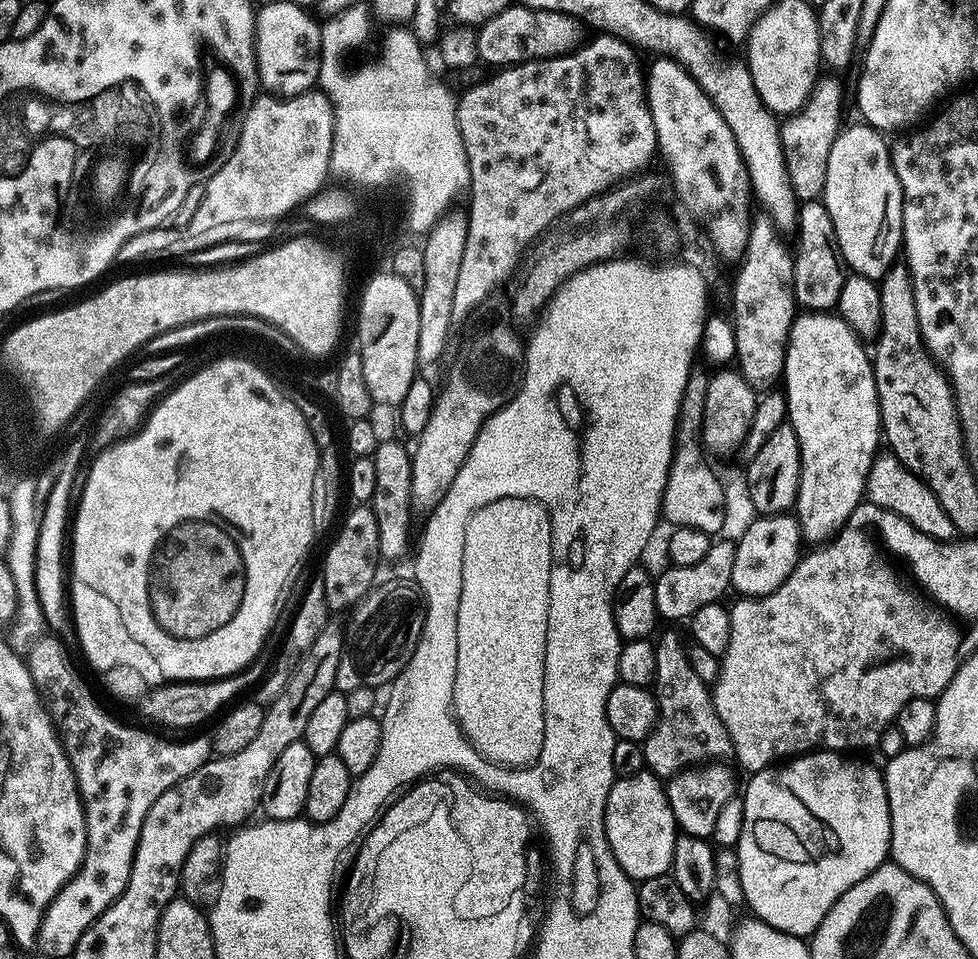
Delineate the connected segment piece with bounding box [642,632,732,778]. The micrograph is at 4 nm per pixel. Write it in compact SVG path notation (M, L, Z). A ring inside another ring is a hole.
M672 632L666 633L656 644L654 695L662 717L659 719L651 735L642 744L644 762L647 771L651 772L652 775L661 778L671 778L693 762L699 761L701 758L711 757L708 756L711 752L726 752L726 754L732 752L732 740L728 737L726 726L722 726L722 718L718 718L709 685L695 673L694 666L688 660L685 646L680 645L679 638Z

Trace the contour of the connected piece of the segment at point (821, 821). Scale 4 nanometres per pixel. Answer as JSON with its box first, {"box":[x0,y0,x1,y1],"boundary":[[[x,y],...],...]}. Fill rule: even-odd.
{"box":[734,750,892,938],"boundary":[[[813,750],[807,754],[801,754],[779,766],[763,768],[760,772],[751,773],[748,789],[742,792],[744,797],[744,817],[742,818],[742,834],[740,840],[734,845],[739,864],[741,890],[744,891],[745,905],[752,907],[751,915],[758,920],[766,921],[779,932],[785,932],[791,936],[801,938],[811,937],[817,926],[826,918],[828,911],[862,878],[866,878],[880,865],[889,859],[892,847],[892,823],[890,822],[890,806],[888,805],[888,791],[884,785],[884,777],[879,767],[867,764],[864,760],[855,760],[855,755],[841,754],[836,750]]]}

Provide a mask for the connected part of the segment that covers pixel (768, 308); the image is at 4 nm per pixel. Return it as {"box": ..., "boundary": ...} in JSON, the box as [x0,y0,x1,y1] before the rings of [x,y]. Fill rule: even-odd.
{"box":[732,214,798,394],"boundary":[[[760,214],[755,217],[752,225],[752,236],[748,240],[748,249],[744,252],[744,258],[742,263],[739,265],[740,273],[736,276],[736,285],[732,288],[732,308],[736,311],[736,318],[734,317],[734,327],[736,334],[736,355],[735,363],[738,365],[738,371],[740,375],[746,378],[746,382],[752,388],[755,388],[757,393],[764,394],[769,390],[777,387],[776,379],[779,381],[784,374],[784,355],[788,352],[788,335],[792,330],[792,323],[796,321],[798,315],[798,305],[796,303],[796,291],[792,288],[792,266],[794,263],[793,253],[789,250],[782,241],[779,240],[781,237],[778,235],[778,229],[771,220],[768,219],[767,215]]]}

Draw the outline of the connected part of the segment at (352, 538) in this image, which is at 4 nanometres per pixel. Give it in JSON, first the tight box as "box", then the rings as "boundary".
{"box":[324,506,382,613],"boundary":[[[356,506],[344,520],[340,533],[332,540],[324,556],[324,600],[333,613],[355,606],[372,591],[377,583],[376,563],[382,560],[378,546],[378,522],[371,507]]]}

